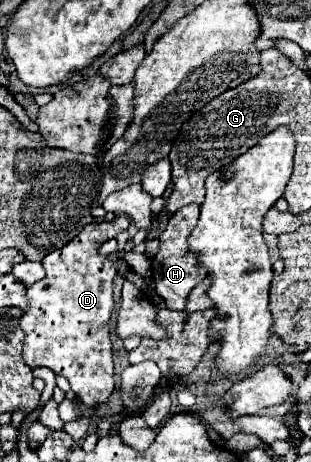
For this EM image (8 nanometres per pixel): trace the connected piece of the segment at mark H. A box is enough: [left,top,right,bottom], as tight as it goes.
[152,205,206,311]

